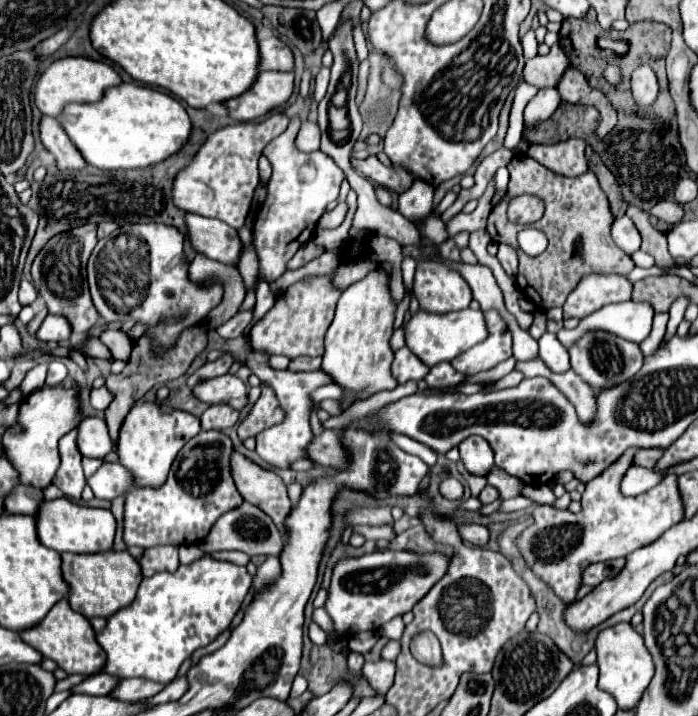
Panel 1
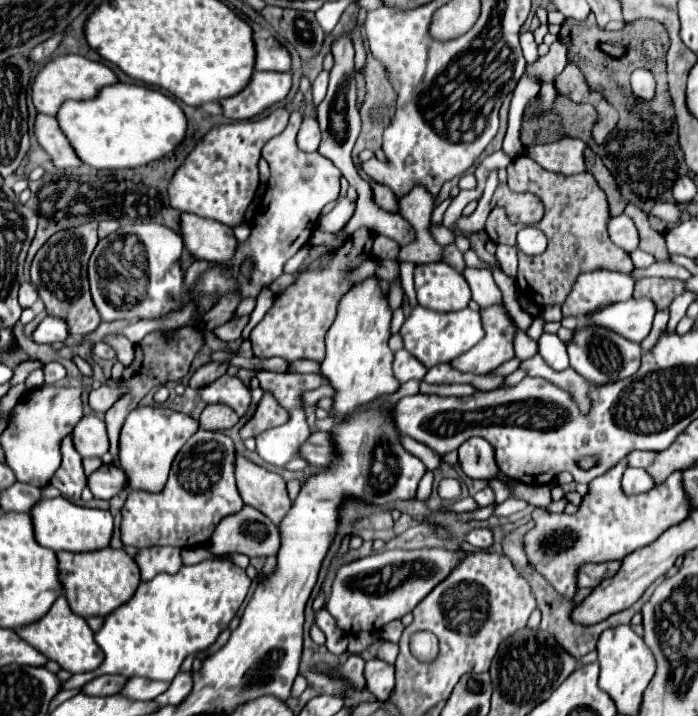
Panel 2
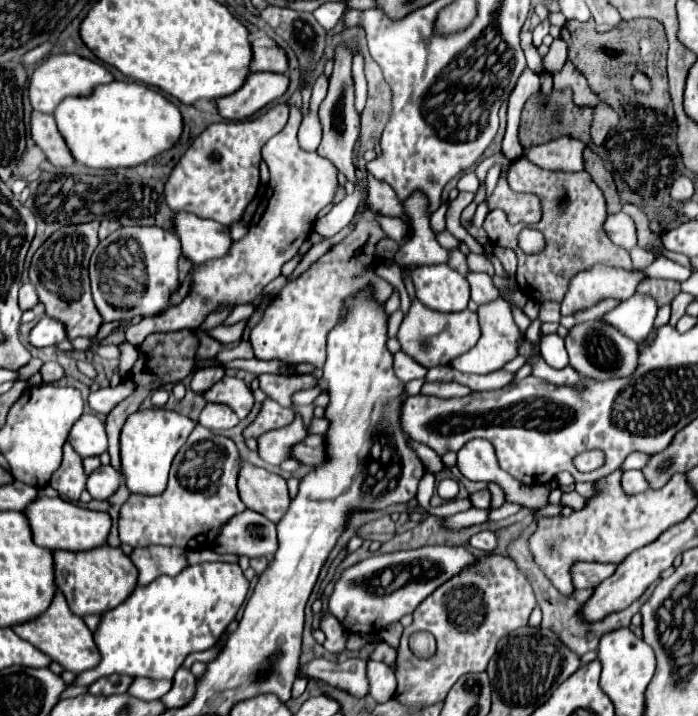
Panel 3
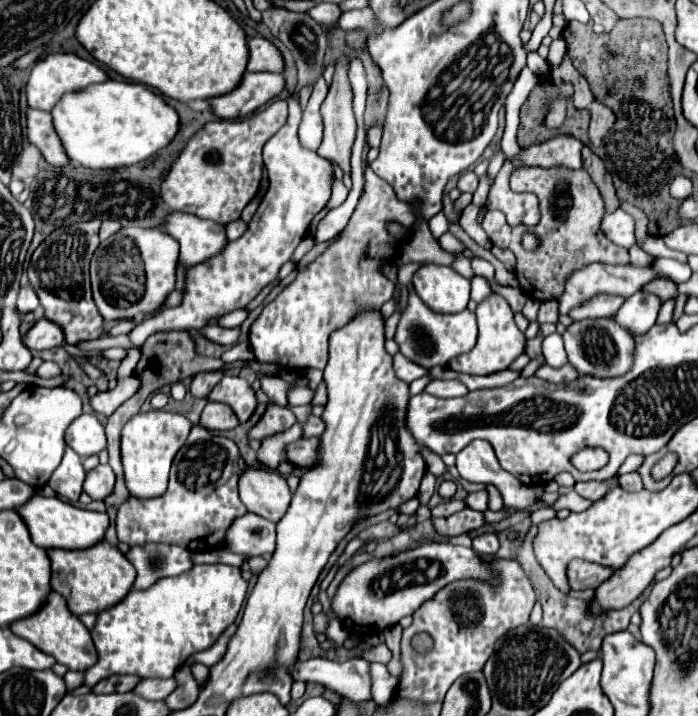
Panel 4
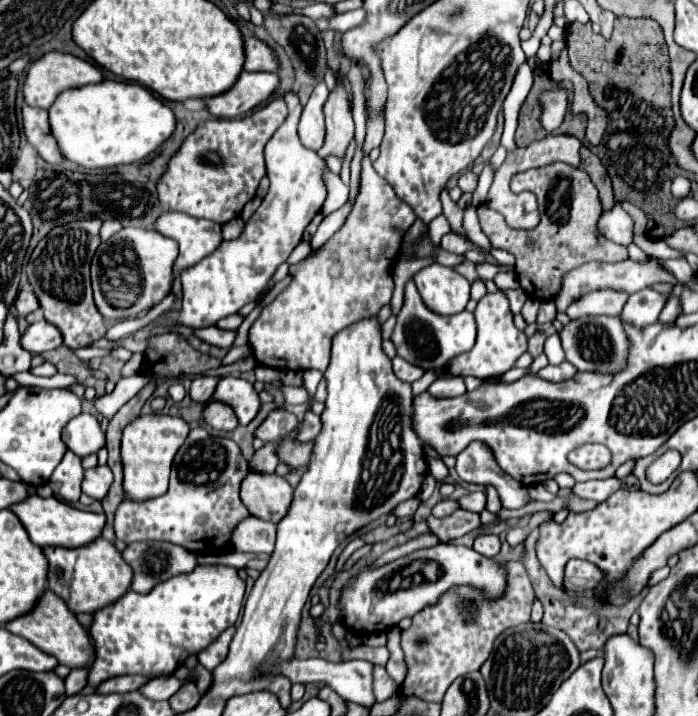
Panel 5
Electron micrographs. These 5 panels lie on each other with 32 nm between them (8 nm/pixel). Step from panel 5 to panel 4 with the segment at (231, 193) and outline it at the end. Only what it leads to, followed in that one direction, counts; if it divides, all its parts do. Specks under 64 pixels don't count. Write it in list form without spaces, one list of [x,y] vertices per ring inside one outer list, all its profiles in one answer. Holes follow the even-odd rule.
[[[274,100],[260,112],[242,120],[214,120],[192,136],[178,158],[172,162],[168,176],[162,180],[162,200],[170,212],[186,212],[208,218],[218,224],[238,220],[244,206],[256,196],[262,180],[262,148],[284,126],[288,108],[284,100]]]

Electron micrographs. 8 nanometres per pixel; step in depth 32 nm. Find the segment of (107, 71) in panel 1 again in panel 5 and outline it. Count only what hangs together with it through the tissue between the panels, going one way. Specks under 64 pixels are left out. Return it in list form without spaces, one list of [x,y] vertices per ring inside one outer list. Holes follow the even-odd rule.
[[[46,52],[42,54],[38,60],[34,60],[24,76],[24,100],[30,106],[38,106],[38,108],[50,108],[52,102],[56,100],[56,96],[62,90],[68,88],[78,88],[84,84],[92,84],[92,82],[100,82],[102,80],[102,72],[100,68],[96,68],[94,64],[80,60],[72,54],[62,54],[62,52]]]

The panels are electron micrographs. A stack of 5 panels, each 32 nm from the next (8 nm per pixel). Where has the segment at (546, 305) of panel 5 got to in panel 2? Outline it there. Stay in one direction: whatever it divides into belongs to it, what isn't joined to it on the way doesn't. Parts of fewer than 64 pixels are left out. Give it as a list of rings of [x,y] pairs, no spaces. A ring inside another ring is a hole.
[[[544,306],[542,312],[540,312],[542,320],[546,322],[560,322],[562,320],[562,312],[560,312],[560,306]]]

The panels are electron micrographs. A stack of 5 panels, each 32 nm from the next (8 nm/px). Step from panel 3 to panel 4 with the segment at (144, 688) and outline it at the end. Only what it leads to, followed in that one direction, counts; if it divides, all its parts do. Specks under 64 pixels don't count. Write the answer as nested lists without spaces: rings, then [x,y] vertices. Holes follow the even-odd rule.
[[[168,678],[168,680],[142,680],[134,692],[140,694],[146,700],[164,700],[166,696],[170,696],[176,690],[176,680]]]

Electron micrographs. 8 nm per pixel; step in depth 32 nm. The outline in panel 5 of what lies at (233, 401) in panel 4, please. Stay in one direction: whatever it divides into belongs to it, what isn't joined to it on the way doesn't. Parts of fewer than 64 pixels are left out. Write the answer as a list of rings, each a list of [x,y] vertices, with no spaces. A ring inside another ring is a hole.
[[[238,376],[222,378],[216,386],[214,398],[224,400],[226,404],[230,404],[242,426],[248,426],[256,418],[256,414],[262,406],[260,396],[254,390],[252,382],[248,382],[244,378],[238,378]]]

